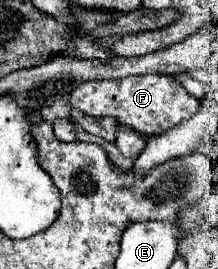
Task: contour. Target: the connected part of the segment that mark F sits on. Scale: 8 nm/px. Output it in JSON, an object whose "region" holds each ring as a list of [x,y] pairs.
{"region":[[[140,74],[118,80],[86,80],[70,94],[70,106],[88,116],[112,116],[130,126],[140,136],[160,136],[176,124],[190,120],[200,106],[200,100],[190,96],[186,88],[170,74]]]}

